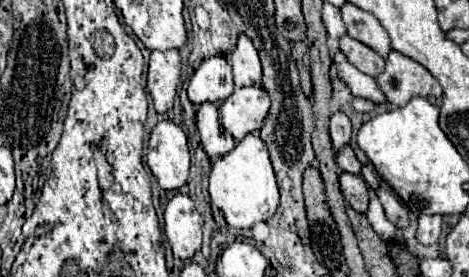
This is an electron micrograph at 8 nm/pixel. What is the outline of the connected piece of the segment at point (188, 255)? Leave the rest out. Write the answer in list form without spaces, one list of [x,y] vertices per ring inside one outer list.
[[[177,192],[169,200],[163,218],[165,218],[163,230],[171,244],[173,256],[181,260],[191,260],[193,254],[201,248],[201,226],[203,226],[203,218],[195,210],[193,200],[187,194]]]

